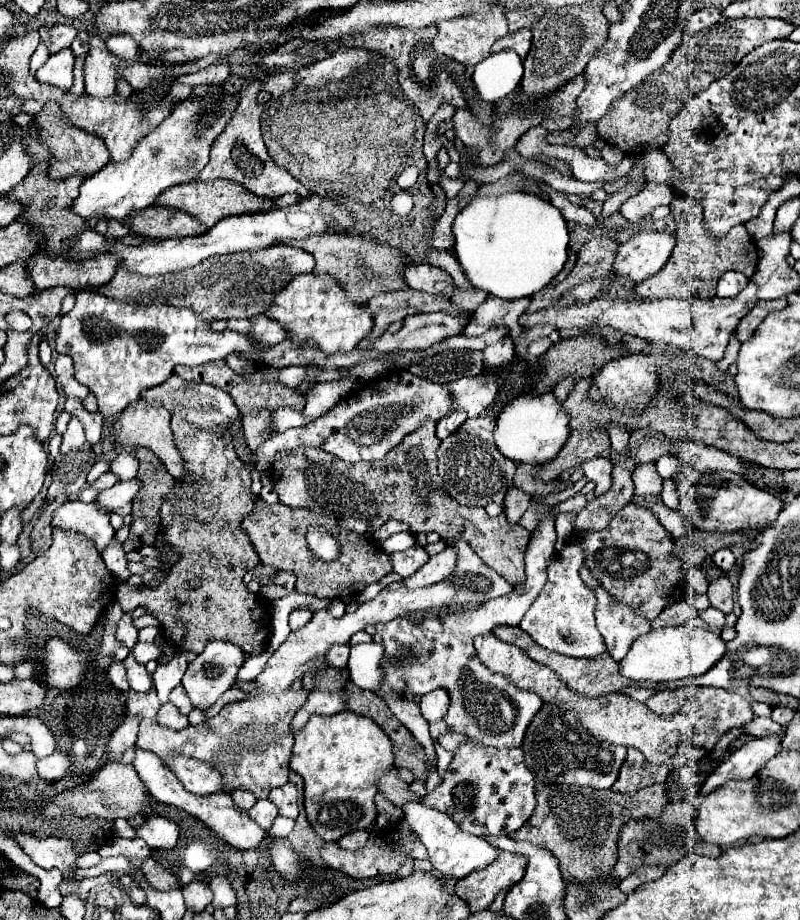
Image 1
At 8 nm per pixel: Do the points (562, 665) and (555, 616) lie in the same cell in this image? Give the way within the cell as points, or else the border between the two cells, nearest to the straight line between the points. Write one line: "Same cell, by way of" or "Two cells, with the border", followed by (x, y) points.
Two cells, with the border (519, 626), (525, 633), (531, 636), (535, 643), (561, 655), (591, 658), (606, 652)

